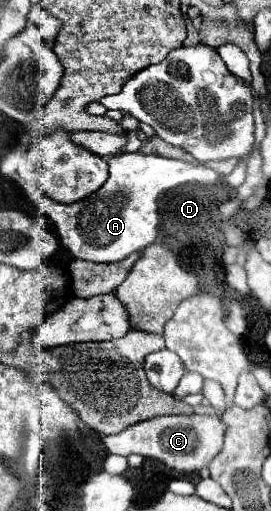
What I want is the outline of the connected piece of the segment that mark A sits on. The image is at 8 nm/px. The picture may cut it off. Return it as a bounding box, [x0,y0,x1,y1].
[23,151,225,263]

